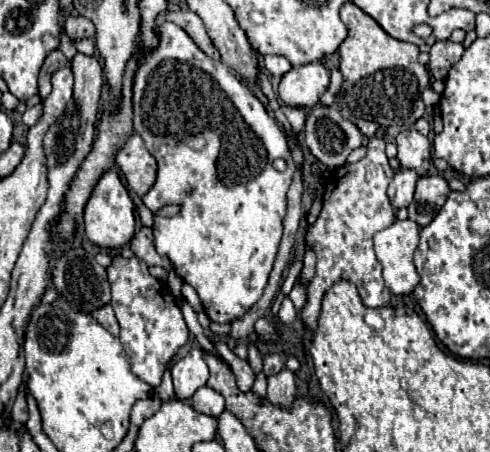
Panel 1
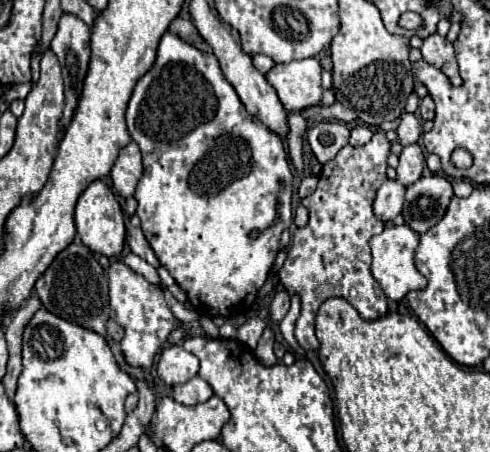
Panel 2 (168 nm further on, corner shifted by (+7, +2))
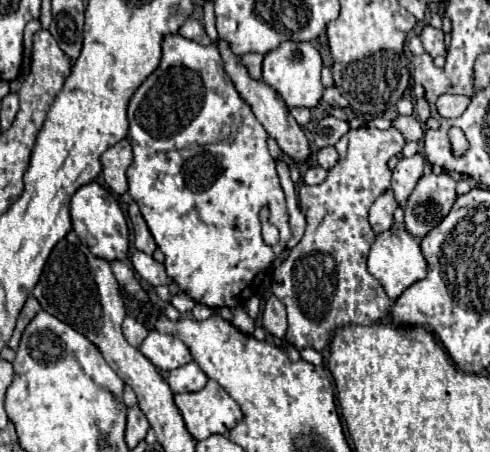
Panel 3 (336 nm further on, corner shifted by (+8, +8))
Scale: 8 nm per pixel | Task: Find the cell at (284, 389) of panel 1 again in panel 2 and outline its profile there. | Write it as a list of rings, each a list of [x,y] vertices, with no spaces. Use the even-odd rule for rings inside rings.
[[[267,326],[257,342],[257,348],[255,348],[255,356],[257,360],[263,364],[263,366],[275,366],[279,364],[277,356],[273,354],[273,342],[275,342],[275,332],[271,326]]]

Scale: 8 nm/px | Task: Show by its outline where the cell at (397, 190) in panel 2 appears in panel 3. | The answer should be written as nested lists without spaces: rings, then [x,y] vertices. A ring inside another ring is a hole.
[[[392,190],[384,192],[370,208],[370,226],[374,230],[374,234],[382,234],[386,230],[390,230],[394,226],[394,210],[398,208],[396,198],[392,196]]]

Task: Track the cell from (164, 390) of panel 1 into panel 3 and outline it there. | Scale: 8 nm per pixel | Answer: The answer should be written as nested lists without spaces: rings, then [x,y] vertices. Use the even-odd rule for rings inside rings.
[[[180,292],[180,294],[172,296],[172,304],[176,306],[176,310],[178,310],[180,314],[190,312],[190,310],[196,306],[196,302],[194,302],[194,300],[192,300],[188,294],[184,294],[184,292]]]

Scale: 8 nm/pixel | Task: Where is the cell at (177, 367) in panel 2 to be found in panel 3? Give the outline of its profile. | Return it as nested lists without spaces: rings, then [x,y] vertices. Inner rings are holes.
[[[150,330],[144,344],[140,346],[140,352],[162,372],[176,370],[178,366],[184,366],[192,360],[188,346],[180,338],[172,338],[156,330]]]

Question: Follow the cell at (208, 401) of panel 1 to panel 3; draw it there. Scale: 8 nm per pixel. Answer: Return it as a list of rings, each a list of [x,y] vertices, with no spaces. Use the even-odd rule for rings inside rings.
[[[188,362],[168,374],[168,384],[174,394],[178,392],[198,392],[208,382],[208,376],[200,370],[196,362]]]

